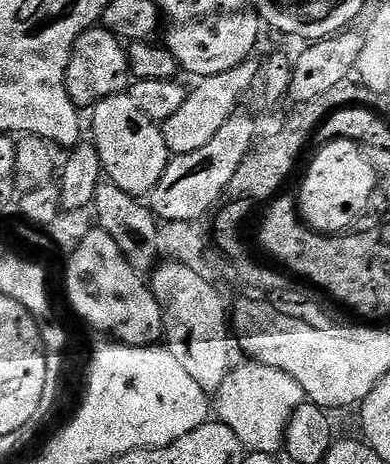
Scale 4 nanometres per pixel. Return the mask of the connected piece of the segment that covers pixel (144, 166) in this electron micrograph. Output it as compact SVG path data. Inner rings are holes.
M129 93L113 94L93 107L94 147L100 152L105 177L133 198L145 199L164 176L172 157L162 135L162 127L144 113Z

